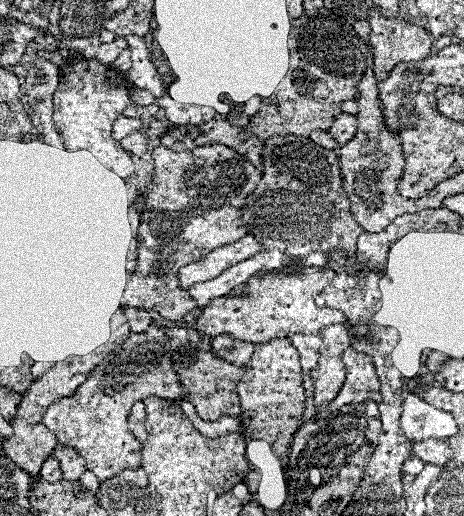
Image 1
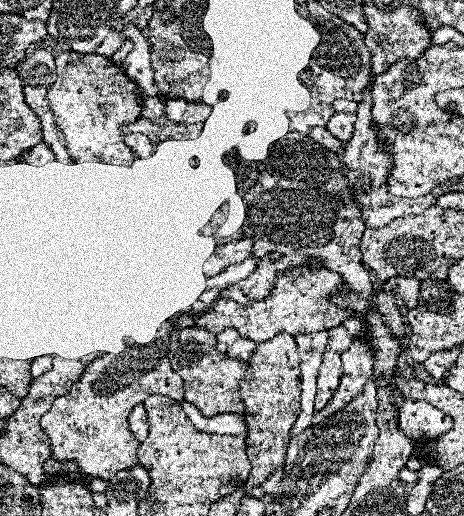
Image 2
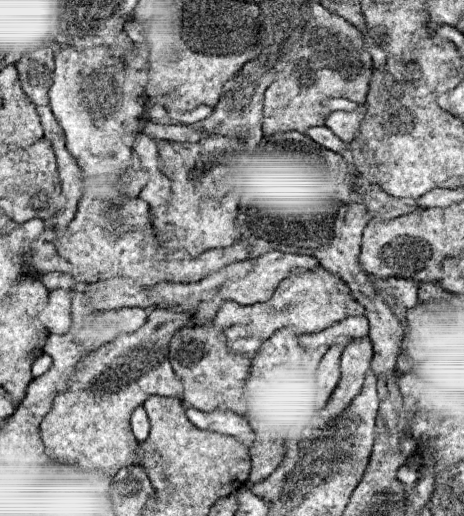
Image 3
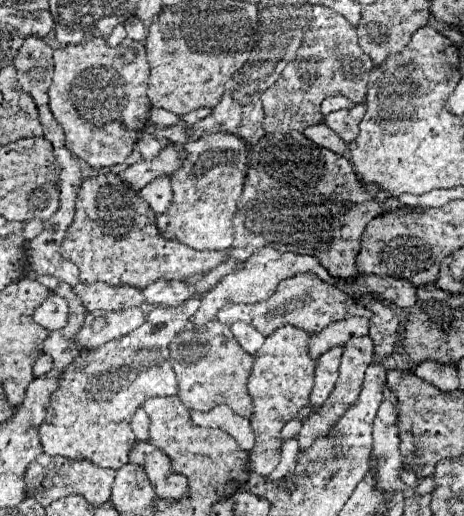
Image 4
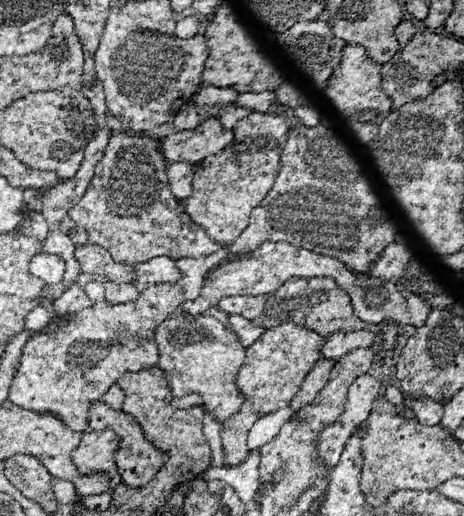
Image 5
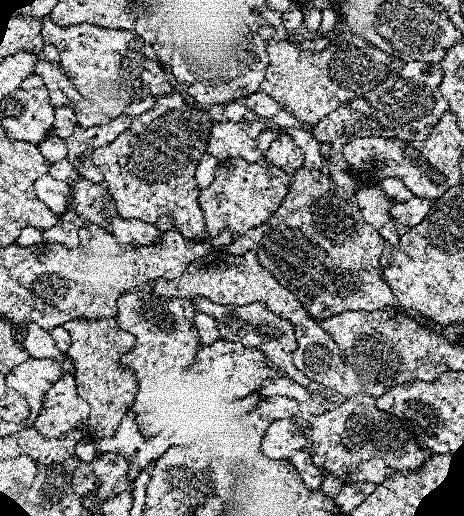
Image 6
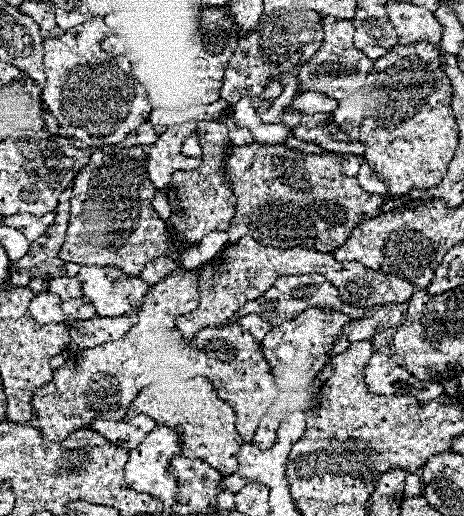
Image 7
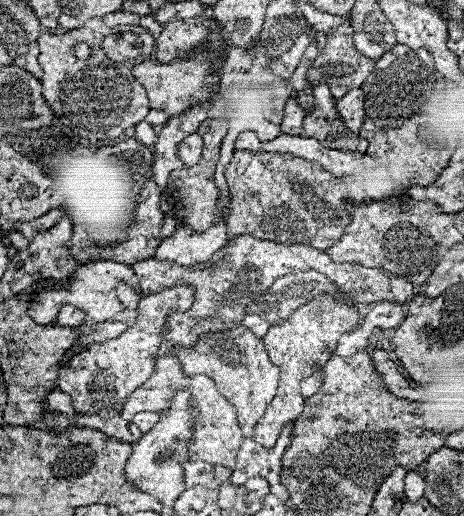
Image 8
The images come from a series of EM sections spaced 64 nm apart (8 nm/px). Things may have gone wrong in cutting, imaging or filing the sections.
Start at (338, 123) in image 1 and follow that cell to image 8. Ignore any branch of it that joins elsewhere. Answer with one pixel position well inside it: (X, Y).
(350, 109)

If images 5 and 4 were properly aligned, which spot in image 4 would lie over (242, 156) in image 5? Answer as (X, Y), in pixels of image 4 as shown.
(207, 170)

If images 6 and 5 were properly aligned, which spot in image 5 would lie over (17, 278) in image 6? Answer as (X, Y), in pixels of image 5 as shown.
(50, 359)

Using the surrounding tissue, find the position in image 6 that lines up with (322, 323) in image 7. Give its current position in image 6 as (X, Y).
(266, 364)

